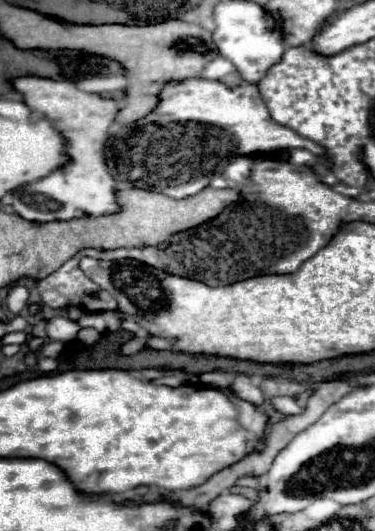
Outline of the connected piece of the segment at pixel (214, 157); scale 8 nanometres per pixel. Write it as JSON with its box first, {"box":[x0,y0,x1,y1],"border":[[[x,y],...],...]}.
{"box":[106,79,290,199],"border":[[[184,79],[166,81],[158,107],[150,115],[112,133],[106,141],[108,169],[116,181],[128,181],[138,189],[158,191],[174,199],[198,193],[208,181],[194,181],[222,173],[232,157],[268,153],[290,147],[290,129],[274,123],[252,83],[228,89],[220,81]]]}

